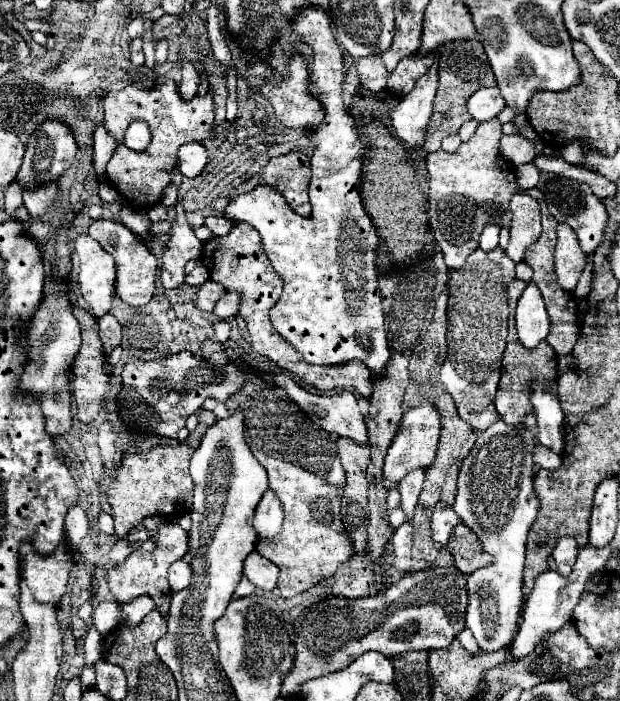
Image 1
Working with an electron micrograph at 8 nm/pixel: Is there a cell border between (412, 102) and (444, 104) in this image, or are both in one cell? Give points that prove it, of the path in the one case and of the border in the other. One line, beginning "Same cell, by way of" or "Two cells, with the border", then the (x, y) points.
Two cells, with the border (422, 150), (425, 139), (427, 139), (427, 129), (429, 123), (431, 123), (433, 103), (439, 84), (437, 75), (438, 58)

